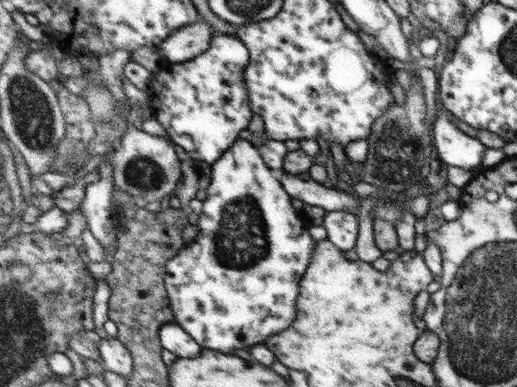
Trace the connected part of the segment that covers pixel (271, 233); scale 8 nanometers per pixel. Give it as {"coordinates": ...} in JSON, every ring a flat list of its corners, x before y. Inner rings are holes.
{"coordinates":[[244,137,238,141,222,156,218,158,214,164,211,164,212,177,206,192,208,196,203,201,200,219,198,220,198,236,190,243,187,243,176,256,168,261,168,273,165,275,166,291,169,292,170,302,173,303,173,314,176,318,175,322,178,323,198,344,201,348,209,350,218,350,222,354,232,354,234,350,248,350,254,344,264,344,266,338,270,338,272,334,280,334,282,330,290,328,294,318,296,318,296,300,298,300,300,282,303,275,306,273,308,264,312,261,314,253,314,240,308,232,308,226,304,224,302,216,294,210,292,206,292,198,288,196,288,191,282,188,282,184,272,176,272,169,266,166,265,160,261,156,261,152,257,146,248,141],[238,240,248,240,248,242,260,242,262,244,234,244]]}

